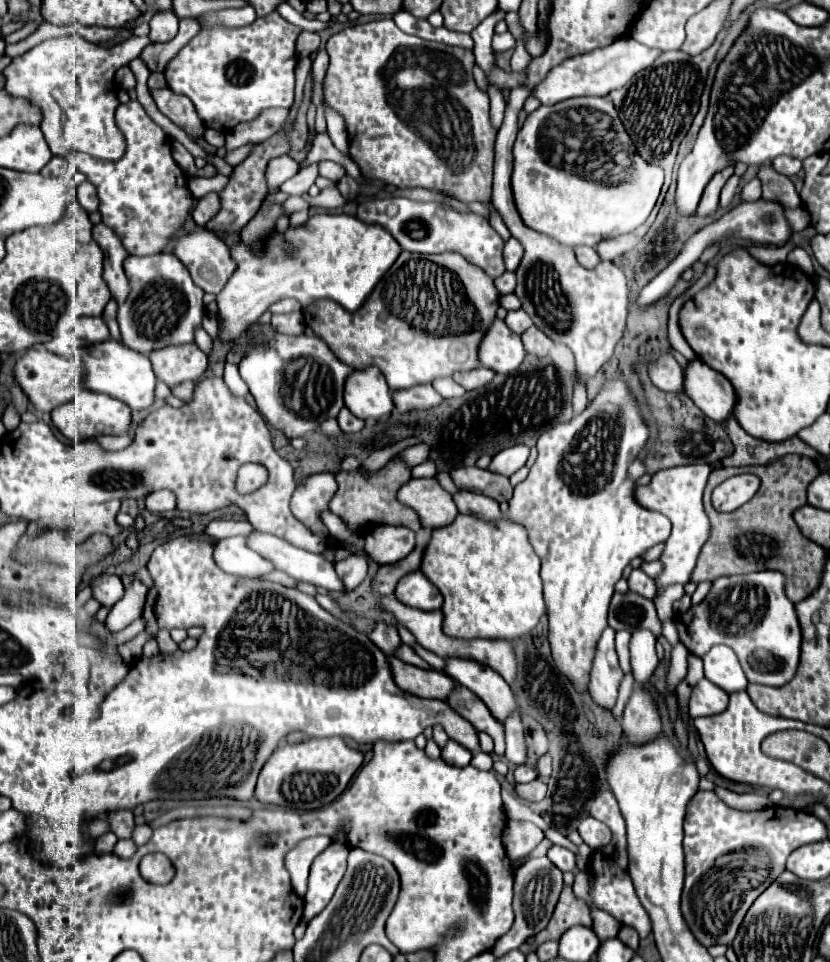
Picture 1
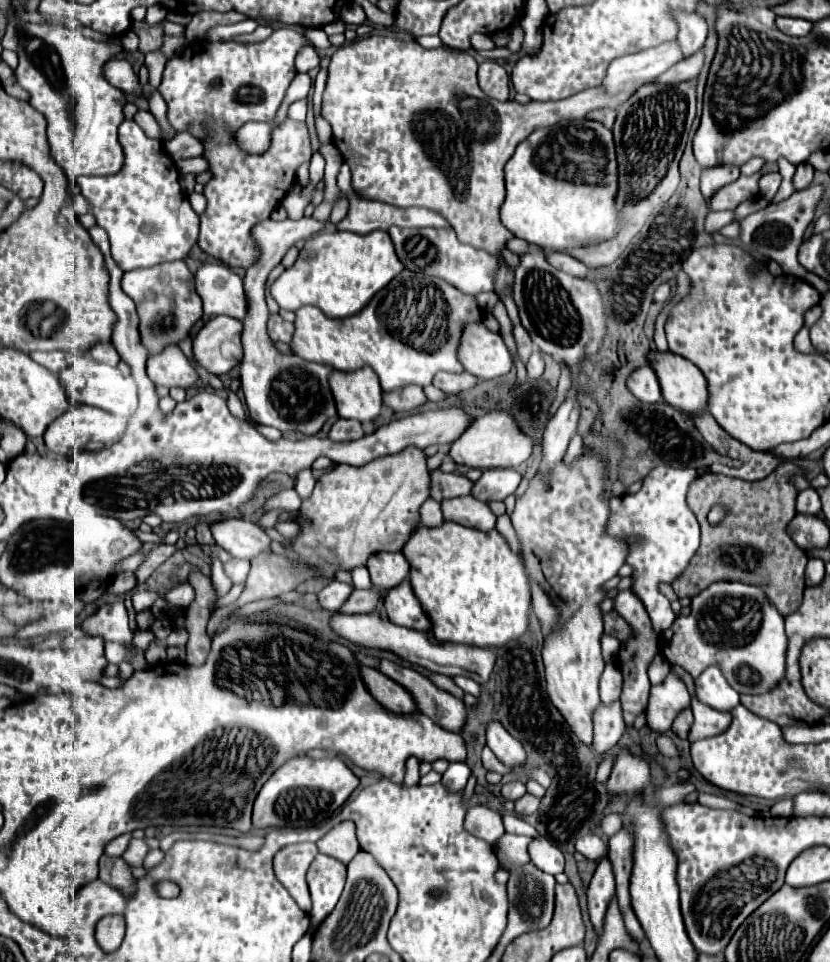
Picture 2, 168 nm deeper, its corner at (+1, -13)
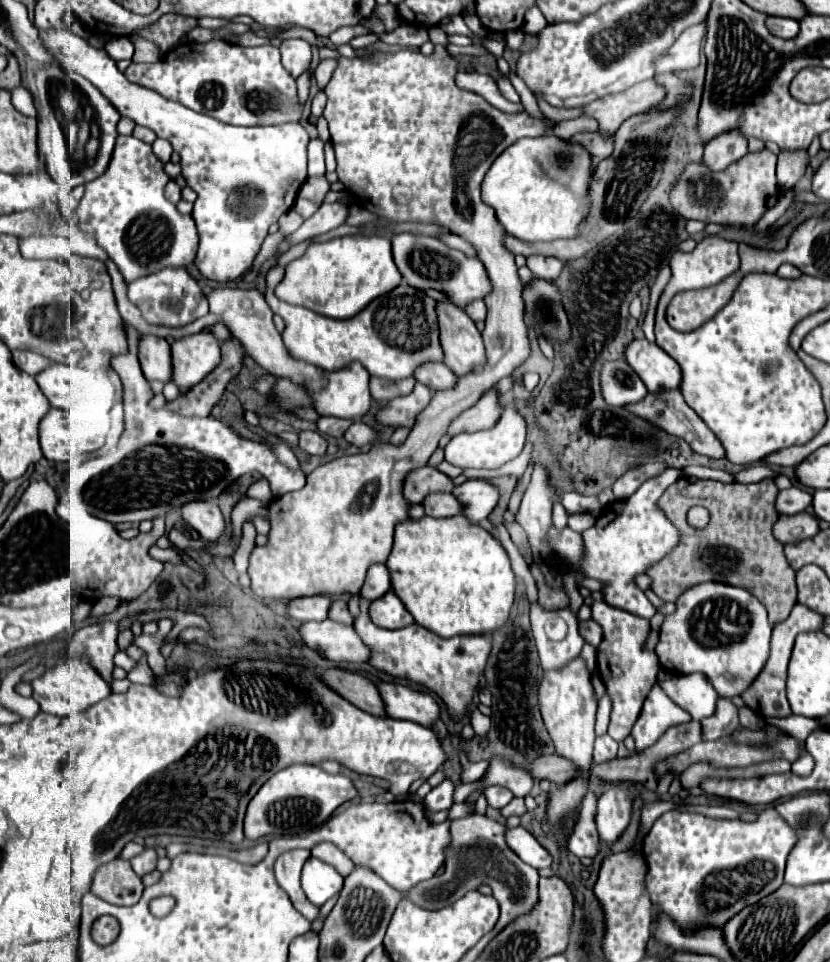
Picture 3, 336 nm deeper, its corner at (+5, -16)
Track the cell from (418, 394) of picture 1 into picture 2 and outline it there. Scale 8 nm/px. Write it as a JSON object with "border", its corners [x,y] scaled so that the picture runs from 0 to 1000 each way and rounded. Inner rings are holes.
{"border":[[[490,400],[488,404],[478,404],[473,409],[461,409],[461,419],[469,421],[476,429],[493,429],[514,419],[510,402]]]}

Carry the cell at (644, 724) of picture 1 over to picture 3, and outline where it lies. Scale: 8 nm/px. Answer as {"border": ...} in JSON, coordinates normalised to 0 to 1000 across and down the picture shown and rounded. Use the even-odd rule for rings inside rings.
{"border":[[[741,815],[731,821],[719,834],[719,863],[727,875],[739,877],[748,871],[760,850],[760,830],[758,825]]]}

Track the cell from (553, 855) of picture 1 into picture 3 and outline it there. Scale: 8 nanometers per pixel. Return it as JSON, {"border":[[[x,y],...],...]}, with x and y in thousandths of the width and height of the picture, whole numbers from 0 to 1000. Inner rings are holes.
{"border":[[[630,859],[608,861],[608,875],[637,900],[642,900],[642,902],[661,902],[664,900],[661,886]]]}

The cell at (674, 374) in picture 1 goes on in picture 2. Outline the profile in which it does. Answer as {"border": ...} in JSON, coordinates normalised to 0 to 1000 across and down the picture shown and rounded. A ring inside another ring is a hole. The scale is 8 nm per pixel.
{"border":[[[770,381],[770,384],[765,384],[758,390],[755,400],[758,400],[758,406],[770,417],[777,417],[777,419],[794,419],[794,417],[799,417],[794,394],[792,394],[792,390],[787,388],[784,381]]]}

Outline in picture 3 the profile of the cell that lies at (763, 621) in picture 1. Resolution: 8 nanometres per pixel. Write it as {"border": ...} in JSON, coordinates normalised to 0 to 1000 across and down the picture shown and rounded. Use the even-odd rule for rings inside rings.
{"border":[[[847,605],[825,613],[813,626],[813,630],[816,634],[801,640],[796,649],[794,669],[789,674],[796,692],[811,701],[835,701],[835,699],[849,701],[859,711],[859,715],[864,717],[864,721],[871,726],[895,721],[898,715],[902,715],[902,711],[912,705],[912,701],[922,692],[922,686],[927,684],[927,665],[931,651],[924,644],[922,630],[898,611],[869,605]]]}

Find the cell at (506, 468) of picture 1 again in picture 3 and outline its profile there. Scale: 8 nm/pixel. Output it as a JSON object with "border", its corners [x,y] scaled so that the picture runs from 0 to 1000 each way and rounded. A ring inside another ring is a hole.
{"border":[[[563,499],[553,505],[546,505],[543,514],[555,524],[558,534],[570,543],[584,541],[601,518],[599,507],[592,505],[587,499]]]}

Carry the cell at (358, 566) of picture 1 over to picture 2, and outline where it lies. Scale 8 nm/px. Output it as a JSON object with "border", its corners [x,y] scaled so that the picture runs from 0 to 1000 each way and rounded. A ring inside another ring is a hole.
{"border":[[[401,602],[401,604],[396,604],[396,608],[392,612],[384,614],[384,627],[394,635],[406,635],[418,625],[423,614],[425,614],[425,610],[420,606],[408,606]]]}

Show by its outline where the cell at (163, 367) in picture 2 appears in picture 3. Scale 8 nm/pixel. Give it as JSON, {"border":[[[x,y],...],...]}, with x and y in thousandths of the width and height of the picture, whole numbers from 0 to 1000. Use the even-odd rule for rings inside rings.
{"border":[[[170,347],[167,351],[167,378],[177,395],[206,395],[206,362],[199,351]]]}

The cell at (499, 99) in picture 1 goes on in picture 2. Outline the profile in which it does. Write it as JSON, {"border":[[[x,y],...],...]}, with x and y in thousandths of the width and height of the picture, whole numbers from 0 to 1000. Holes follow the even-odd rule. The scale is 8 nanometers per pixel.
{"border":[[[580,63],[577,65],[577,90],[584,99],[599,105],[611,105],[613,101],[611,74],[599,63]]]}

